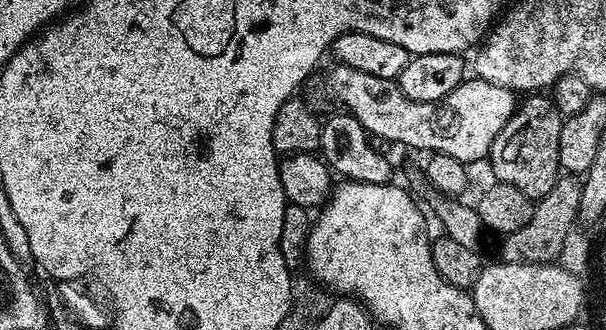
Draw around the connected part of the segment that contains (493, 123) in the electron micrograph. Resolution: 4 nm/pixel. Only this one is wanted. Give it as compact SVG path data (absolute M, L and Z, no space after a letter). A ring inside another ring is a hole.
M331 64L330 74L326 77L326 85L330 88L330 93L339 101L341 108L347 113L351 113L362 126L365 127L367 134L371 138L379 137L382 141L399 141L402 145L407 145L410 149L426 149L427 154L443 153L444 155L452 155L452 159L460 159L464 163L470 161L485 162L490 155L490 148L496 139L496 135L500 135L500 131L504 131L504 123L508 123L508 119L512 119L515 109L518 108L520 101L516 96L515 90L508 87L496 87L496 83L488 83L477 79L464 79L452 91L448 91L448 95L444 95L444 99L436 99L435 101L417 101L416 99L408 99L408 95L404 95L400 91L397 80L389 81L388 79L376 79L376 75L367 75L364 71L356 71L356 67L348 67L347 65Z

